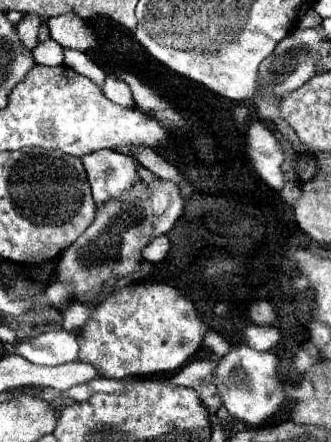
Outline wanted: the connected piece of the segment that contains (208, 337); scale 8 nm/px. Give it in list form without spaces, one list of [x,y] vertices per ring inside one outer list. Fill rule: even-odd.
[[[209,330],[209,332],[203,336],[203,344],[205,344],[207,348],[211,348],[217,356],[225,356],[225,354],[231,350],[231,344],[229,344],[221,334],[217,334],[217,332],[213,332],[213,330]]]

